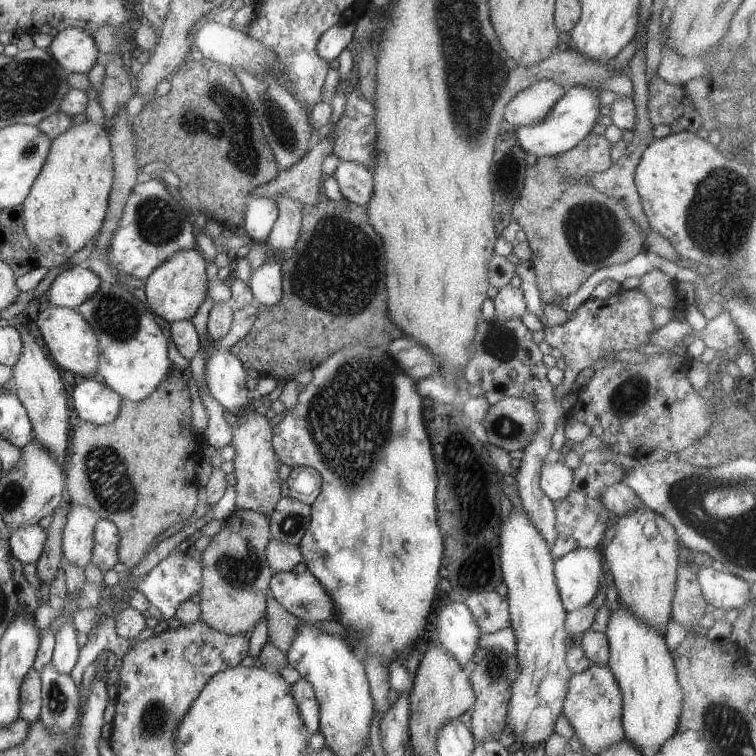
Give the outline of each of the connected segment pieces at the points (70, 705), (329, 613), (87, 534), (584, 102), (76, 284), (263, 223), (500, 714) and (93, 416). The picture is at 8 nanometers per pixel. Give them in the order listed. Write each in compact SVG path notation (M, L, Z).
M51 664L43 666L39 678L40 721L52 733L69 733L79 714L81 693L69 675L57 672Z
M307 570L299 574L293 571L273 573L268 582L269 592L273 598L298 619L308 623L316 623L334 618L333 603L326 590L322 588L321 583Z
M70 503L62 530L62 558L85 568L92 555L92 542L98 516L84 504Z
M585 85L567 86L564 95L552 106L546 118L533 126L515 128L516 138L521 148L527 154L537 157L548 157L573 148L582 138L585 138L600 116L597 94L601 91L600 86L595 88Z
M85 264L69 266L68 269L61 271L51 282L45 295L49 305L58 307L67 307L74 309L84 300L87 300L99 288L99 277L92 271L89 271Z
M262 197L246 198L243 202L244 228L247 235L255 241L265 242L273 223L276 221L278 208L274 201Z
M491 647L485 657L473 664L467 671L468 679L474 692L473 712L470 731L475 741L497 741L506 725L506 706L510 699L510 682L507 672L508 654L502 649Z
M83 378L75 388L69 388L68 393L75 416L85 423L109 424L119 412L122 398L97 380Z

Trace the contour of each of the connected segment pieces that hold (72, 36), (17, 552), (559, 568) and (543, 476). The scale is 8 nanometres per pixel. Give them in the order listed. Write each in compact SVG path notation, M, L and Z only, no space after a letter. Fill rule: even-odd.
M69 27L58 31L51 39L47 51L61 65L65 73L87 74L95 64L98 48L89 31Z
M35 524L17 527L15 530L11 528L11 530L8 543L17 565L21 562L24 565L35 564L46 539L44 529Z
M577 547L553 561L559 598L566 612L589 604L605 570L601 547Z
M557 462L543 463L539 471L540 487L552 503L562 501L572 483L572 470Z

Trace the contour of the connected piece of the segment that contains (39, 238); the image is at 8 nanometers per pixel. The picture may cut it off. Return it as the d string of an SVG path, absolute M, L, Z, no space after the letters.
M91 121L71 124L50 144L40 174L21 205L24 231L34 251L35 266L51 269L65 263L99 232L113 184L113 163L107 130Z

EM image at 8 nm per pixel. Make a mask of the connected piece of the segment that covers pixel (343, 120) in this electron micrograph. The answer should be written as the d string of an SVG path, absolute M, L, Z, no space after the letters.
M358 80L339 120L334 123L335 132L332 153L342 161L356 162L369 168L374 161L376 122L373 104L367 102L358 91Z

